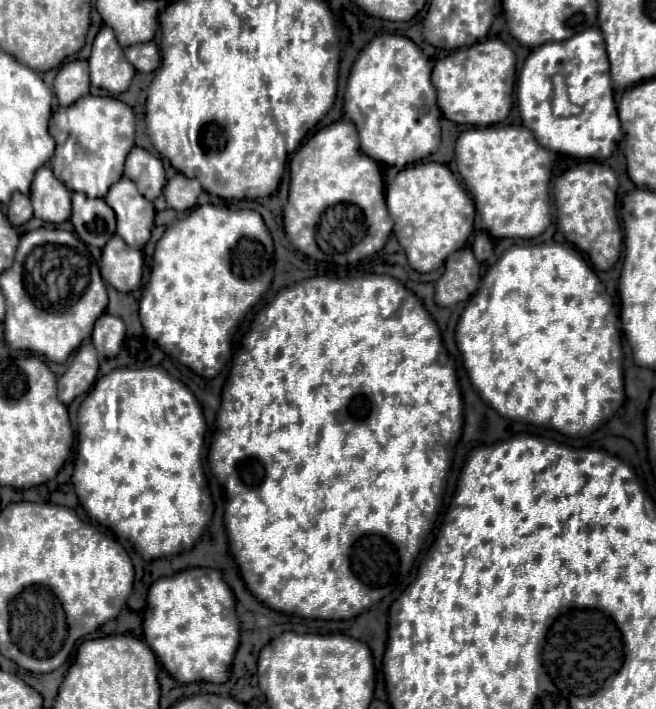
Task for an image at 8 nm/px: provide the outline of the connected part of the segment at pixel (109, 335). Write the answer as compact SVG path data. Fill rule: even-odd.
M103 313L93 329L93 345L103 357L117 357L125 337L125 323L121 317Z

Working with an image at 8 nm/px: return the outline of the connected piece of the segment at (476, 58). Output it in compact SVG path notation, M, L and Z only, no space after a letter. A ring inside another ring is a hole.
M485 39L459 49L433 67L433 85L443 117L461 125L493 125L505 121L513 103L515 53L501 39Z

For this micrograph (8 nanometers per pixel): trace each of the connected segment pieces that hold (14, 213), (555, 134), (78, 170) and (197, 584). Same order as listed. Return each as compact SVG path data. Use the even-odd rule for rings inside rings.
M15 193L11 203L9 203L9 211L7 217L13 225L23 225L33 217L33 209L31 209L31 199L23 193Z
M591 27L567 41L547 43L532 50L517 79L517 105L521 121L535 133L535 139L545 149L565 153L577 159L607 159L623 138L614 91L609 77L609 61L603 45L603 35ZM553 75L563 75L567 81L569 97L583 111L571 119L559 119L551 113L553 101Z
M87 95L75 105L55 113L49 131L57 143L51 161L55 177L59 177L69 191L83 191L89 197L105 197L107 189L123 175L123 161L133 147L135 115L131 107L119 99Z
M195 567L185 569L173 577L157 579L147 595L143 633L147 645L153 649L153 653L173 679L181 683L195 683L195 681L225 683L229 679L233 657L239 647L239 619L235 613L235 595L231 587L223 581L221 571Z

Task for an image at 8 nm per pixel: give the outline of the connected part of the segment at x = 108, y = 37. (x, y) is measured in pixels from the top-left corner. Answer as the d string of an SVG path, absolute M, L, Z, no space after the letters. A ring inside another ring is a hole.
M101 27L93 41L93 51L89 57L91 85L105 89L109 93L123 93L129 89L135 75L135 67L125 59L111 27Z

